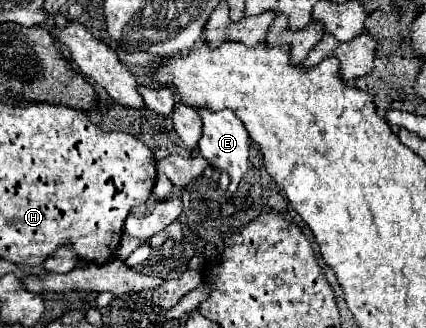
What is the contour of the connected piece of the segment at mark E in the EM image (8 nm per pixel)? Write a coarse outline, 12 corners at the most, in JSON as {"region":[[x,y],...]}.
{"region":[[199,109],[201,155],[231,177],[223,217],[249,171],[251,137],[229,109]]}

